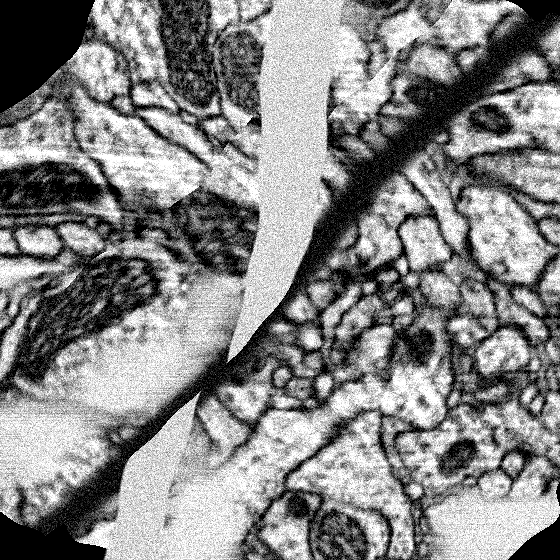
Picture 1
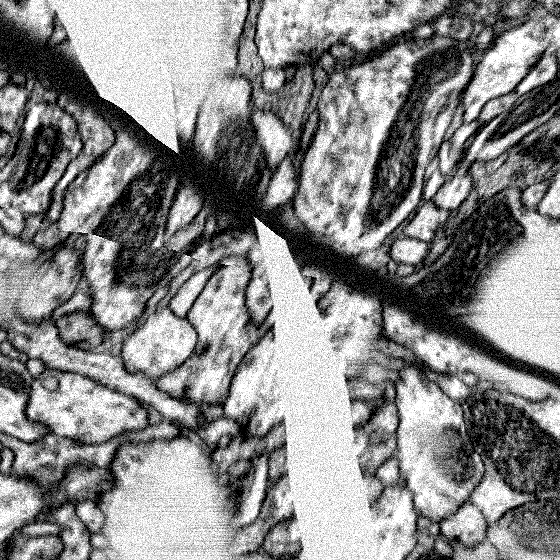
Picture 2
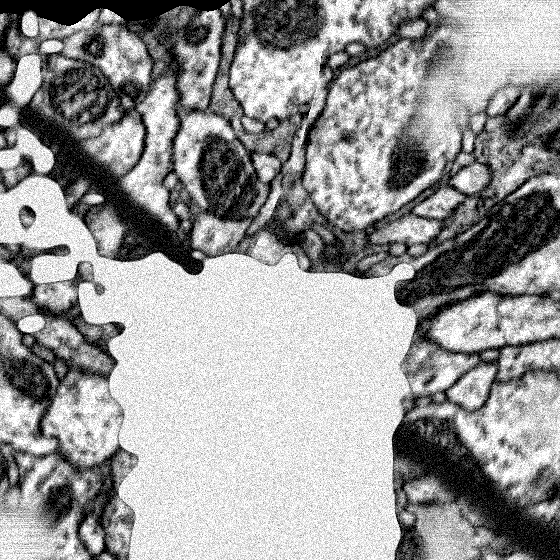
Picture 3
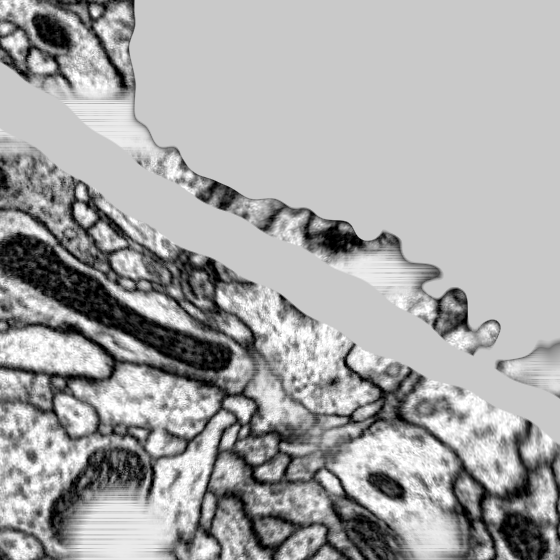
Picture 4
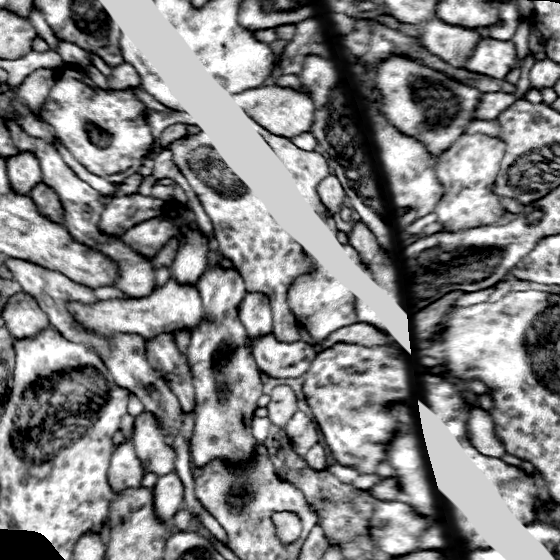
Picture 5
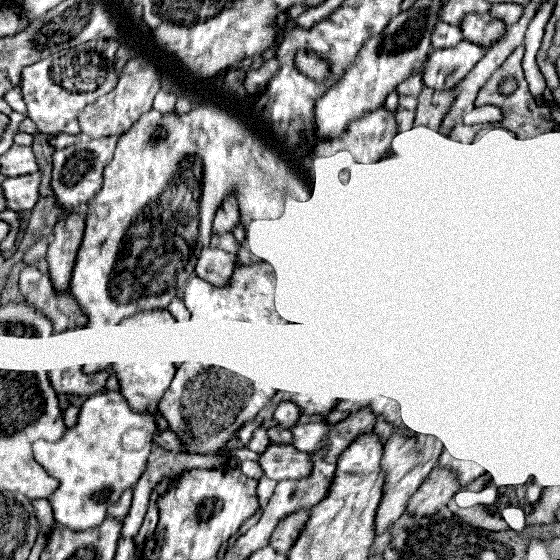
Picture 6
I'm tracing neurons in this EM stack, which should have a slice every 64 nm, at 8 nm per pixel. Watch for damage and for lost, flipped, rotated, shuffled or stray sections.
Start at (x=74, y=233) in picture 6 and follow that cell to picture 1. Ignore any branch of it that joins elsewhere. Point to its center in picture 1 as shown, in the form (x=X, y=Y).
(x=508, y=349)

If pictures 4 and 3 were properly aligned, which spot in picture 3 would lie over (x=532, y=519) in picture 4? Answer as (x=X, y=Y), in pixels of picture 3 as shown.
(x=43, y=493)

